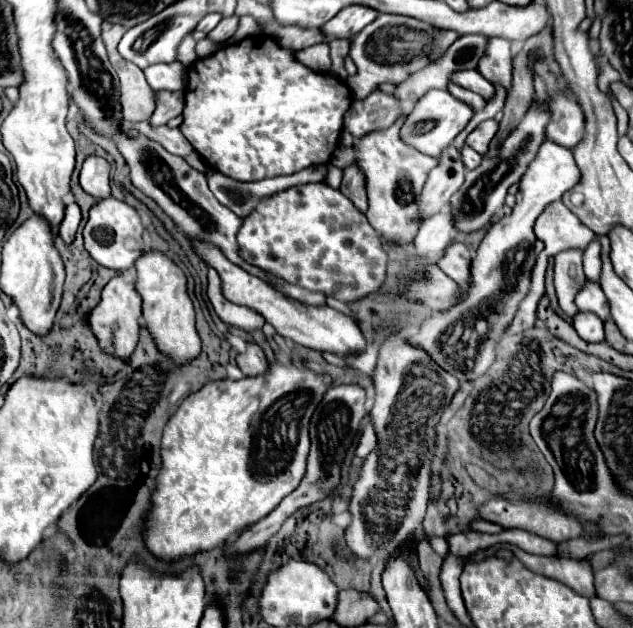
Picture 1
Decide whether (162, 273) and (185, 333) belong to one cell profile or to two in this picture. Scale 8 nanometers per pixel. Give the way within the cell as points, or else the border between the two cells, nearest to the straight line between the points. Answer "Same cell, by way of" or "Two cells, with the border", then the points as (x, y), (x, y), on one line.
Same cell, by way of (176, 305), (183, 318)

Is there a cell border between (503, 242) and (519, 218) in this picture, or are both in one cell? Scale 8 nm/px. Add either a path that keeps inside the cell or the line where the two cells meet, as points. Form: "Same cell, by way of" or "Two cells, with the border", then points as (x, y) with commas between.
Same cell, by way of (515, 230)

